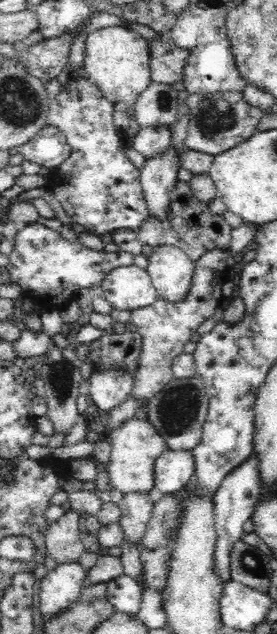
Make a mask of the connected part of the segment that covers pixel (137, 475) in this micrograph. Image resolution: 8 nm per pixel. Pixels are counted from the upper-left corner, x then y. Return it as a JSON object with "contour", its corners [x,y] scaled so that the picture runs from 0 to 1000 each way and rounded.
{"contour":[[[466,659],[444,669],[390,677],[401,716],[386,735],[401,768],[444,779],[542,778],[560,768],[560,727],[599,708],[596,692],[570,678],[513,659]]]}

